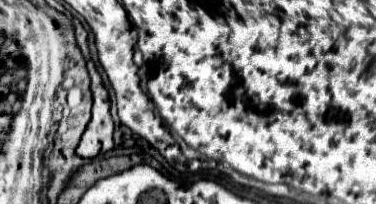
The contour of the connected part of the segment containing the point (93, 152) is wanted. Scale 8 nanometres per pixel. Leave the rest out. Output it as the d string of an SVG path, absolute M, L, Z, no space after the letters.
M89 55L87 61L93 91L93 117L81 137L81 143L77 145L77 155L91 159L113 149L113 119L109 113L109 93L101 81L101 75L97 73L95 63Z

